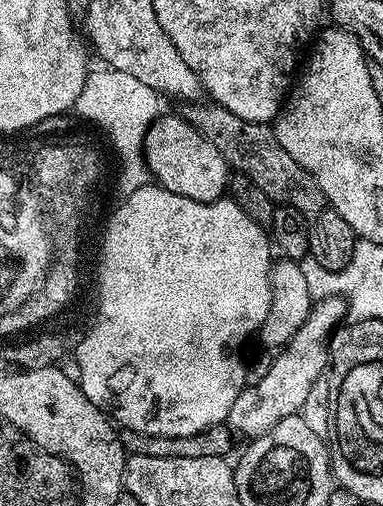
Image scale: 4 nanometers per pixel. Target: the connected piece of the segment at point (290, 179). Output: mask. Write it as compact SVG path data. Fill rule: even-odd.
M191 101L181 111L181 118L209 141L217 145L217 153L225 157L228 168L232 172L249 177L277 205L292 207L305 217L305 225L309 229L309 253L329 270L341 270L349 264L353 251L357 246L355 230L333 209L333 205L321 193L315 176L289 157L285 149L281 149L281 141L277 141L274 126L266 123L254 123L237 117L229 109L225 109L214 101Z

